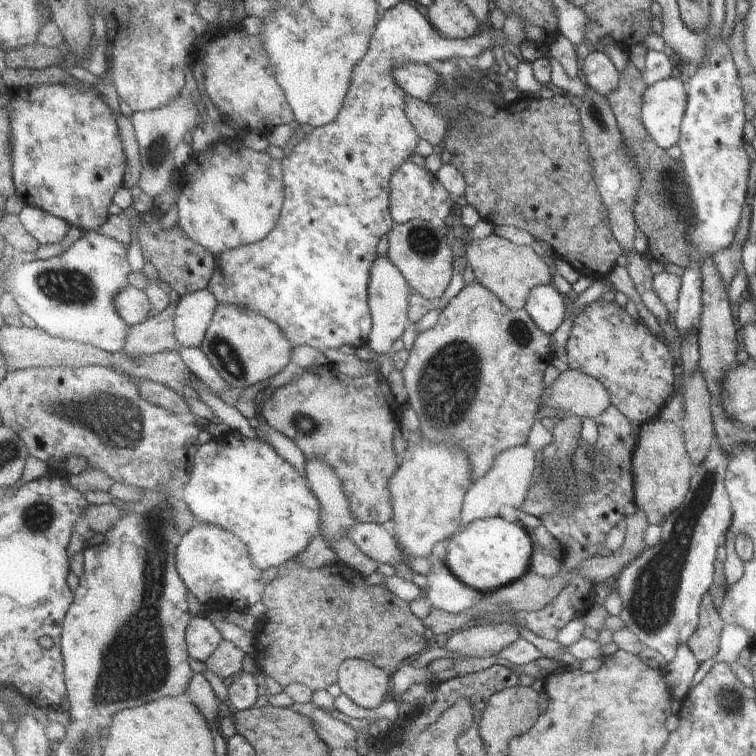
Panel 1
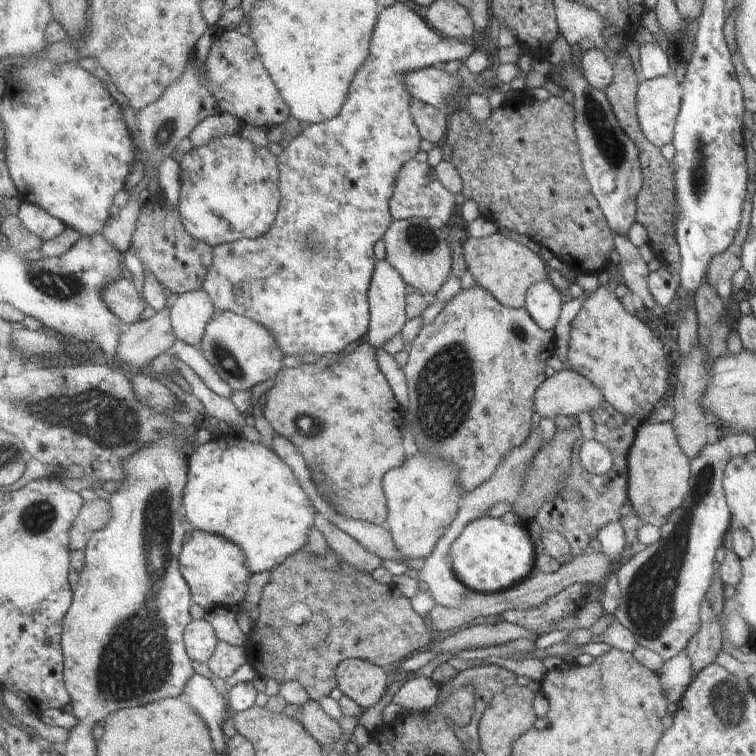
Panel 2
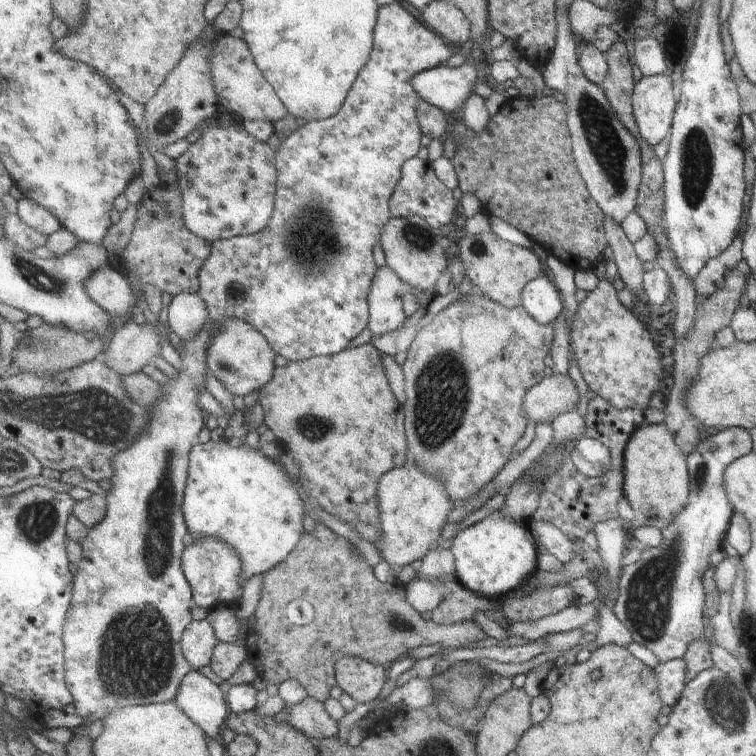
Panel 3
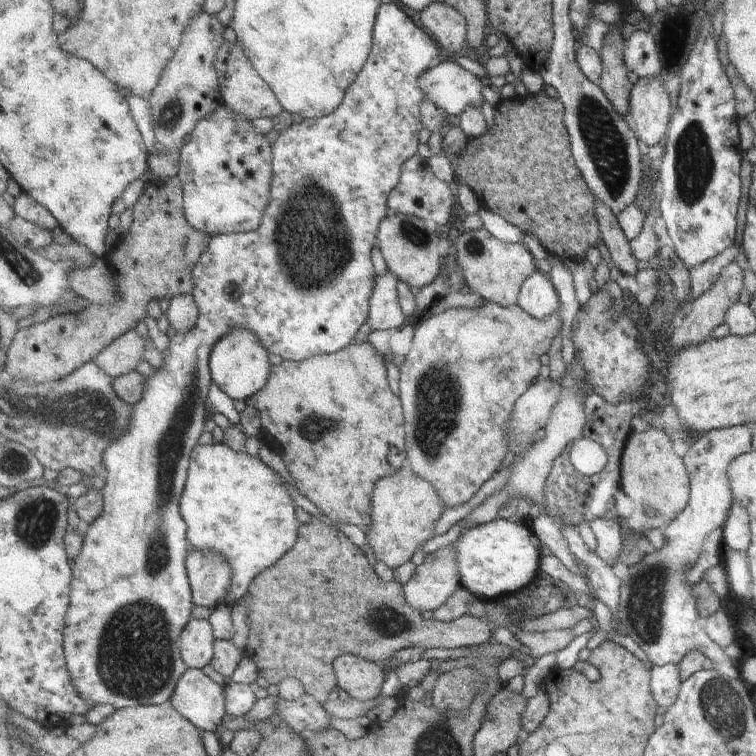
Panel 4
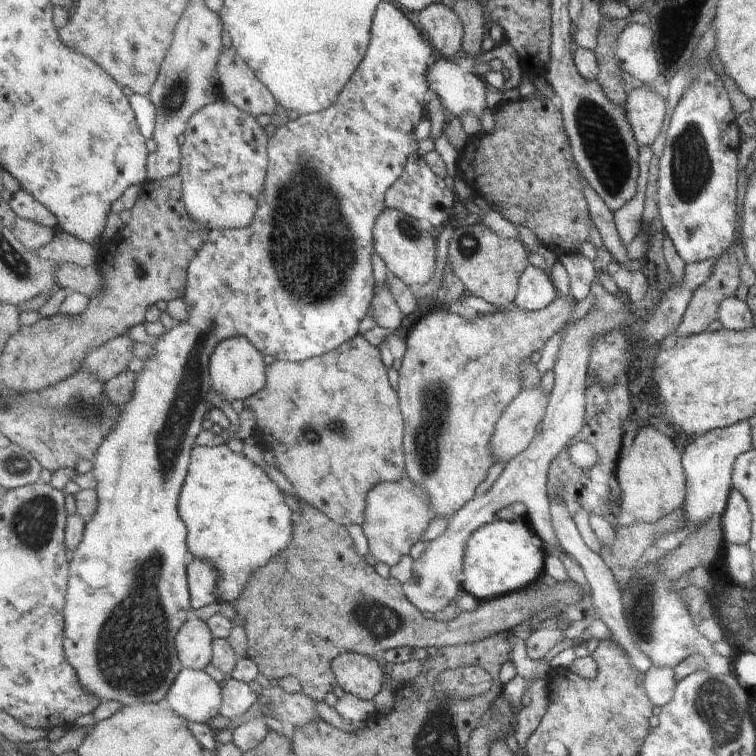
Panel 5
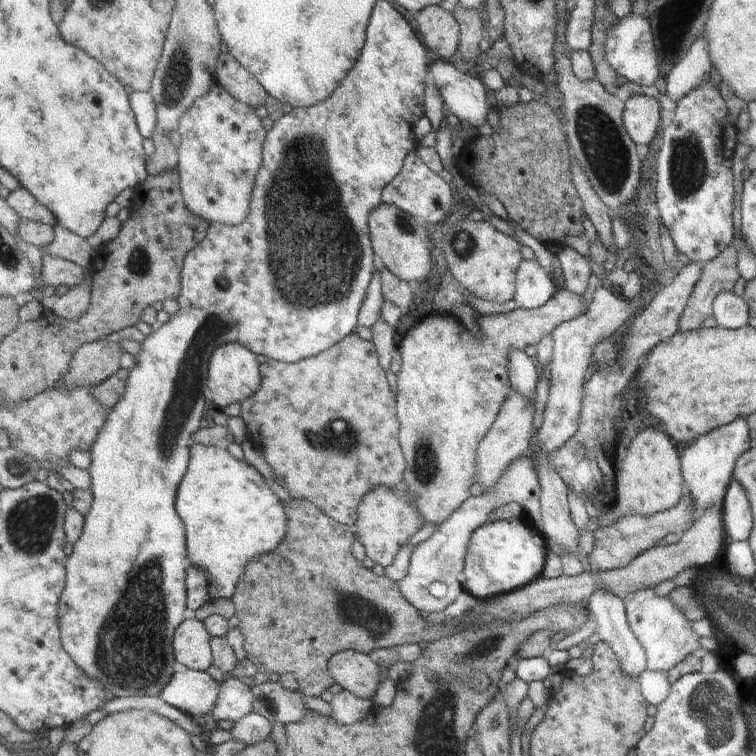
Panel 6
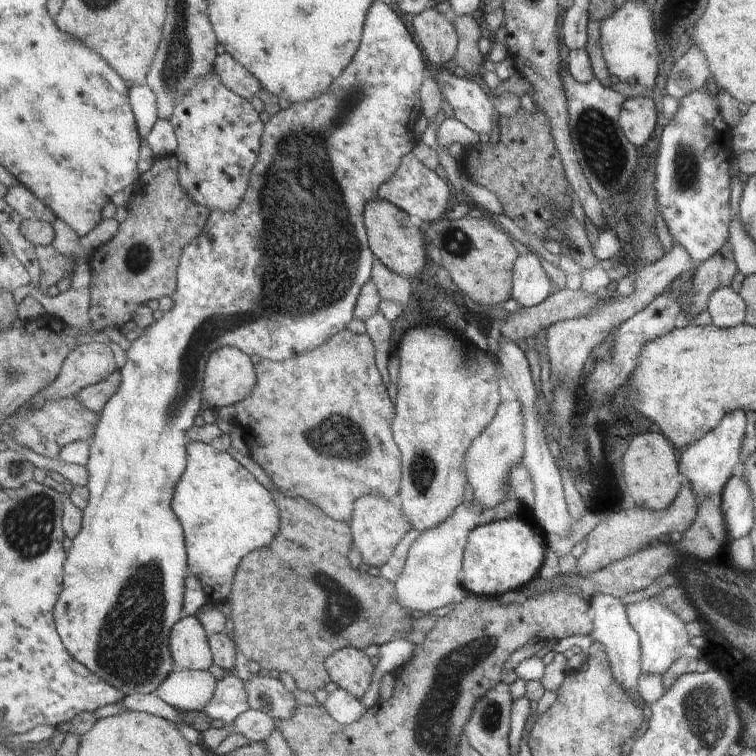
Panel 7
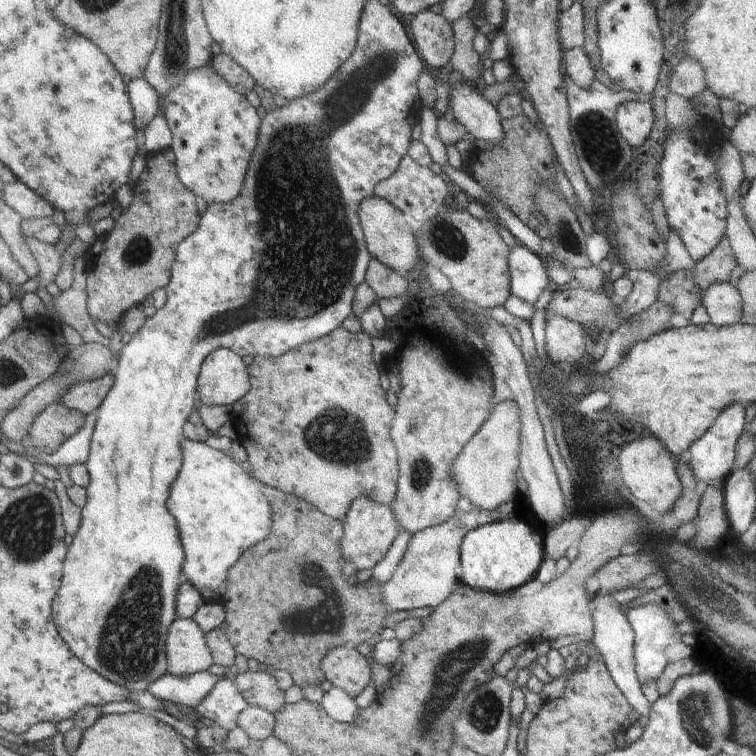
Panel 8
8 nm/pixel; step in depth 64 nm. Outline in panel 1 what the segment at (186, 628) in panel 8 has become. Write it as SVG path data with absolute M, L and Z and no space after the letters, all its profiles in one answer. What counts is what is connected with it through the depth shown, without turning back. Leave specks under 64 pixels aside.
M204 613L192 618L186 632L186 639L190 656L206 663L220 647L224 637L220 629Z

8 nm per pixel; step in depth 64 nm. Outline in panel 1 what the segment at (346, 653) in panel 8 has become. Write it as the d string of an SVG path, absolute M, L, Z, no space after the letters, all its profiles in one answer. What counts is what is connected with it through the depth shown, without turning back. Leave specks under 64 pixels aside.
M347 659L340 666L338 685L345 696L366 709L380 707L391 694L386 670L365 659Z

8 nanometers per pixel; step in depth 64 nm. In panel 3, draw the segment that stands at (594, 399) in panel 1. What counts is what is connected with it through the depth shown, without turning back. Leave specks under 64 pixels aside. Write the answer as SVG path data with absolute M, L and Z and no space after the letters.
M553 374L537 383L526 396L524 407L535 424L552 423L562 413L579 406L581 394L569 374Z

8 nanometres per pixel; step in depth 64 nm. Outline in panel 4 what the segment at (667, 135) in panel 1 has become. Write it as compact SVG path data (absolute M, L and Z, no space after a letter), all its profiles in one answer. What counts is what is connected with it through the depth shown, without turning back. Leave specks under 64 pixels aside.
M661 77L638 78L631 95L631 122L642 148L656 145L669 122L669 98Z

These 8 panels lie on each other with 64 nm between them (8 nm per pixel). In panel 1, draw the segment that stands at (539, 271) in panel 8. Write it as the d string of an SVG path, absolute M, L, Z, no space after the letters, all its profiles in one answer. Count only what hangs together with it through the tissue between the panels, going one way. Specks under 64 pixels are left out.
M552 283L533 288L526 306L535 324L552 336L564 323L567 299Z

